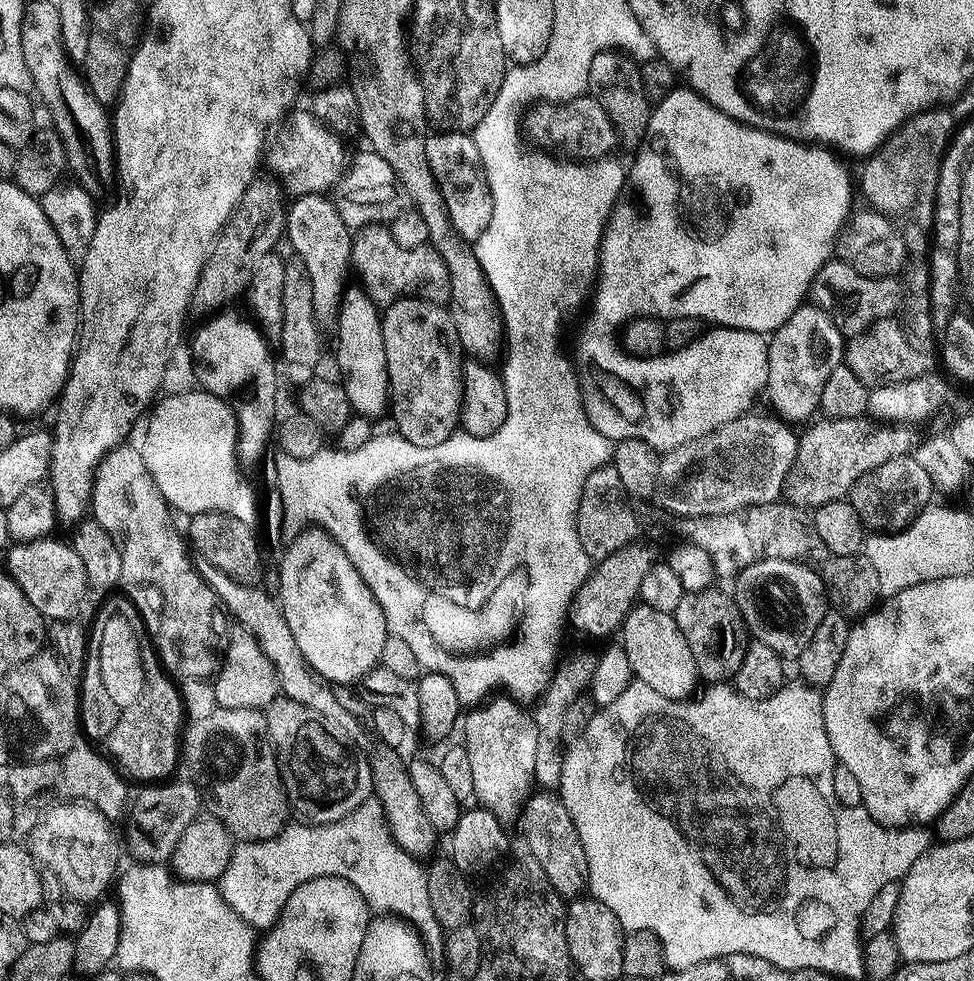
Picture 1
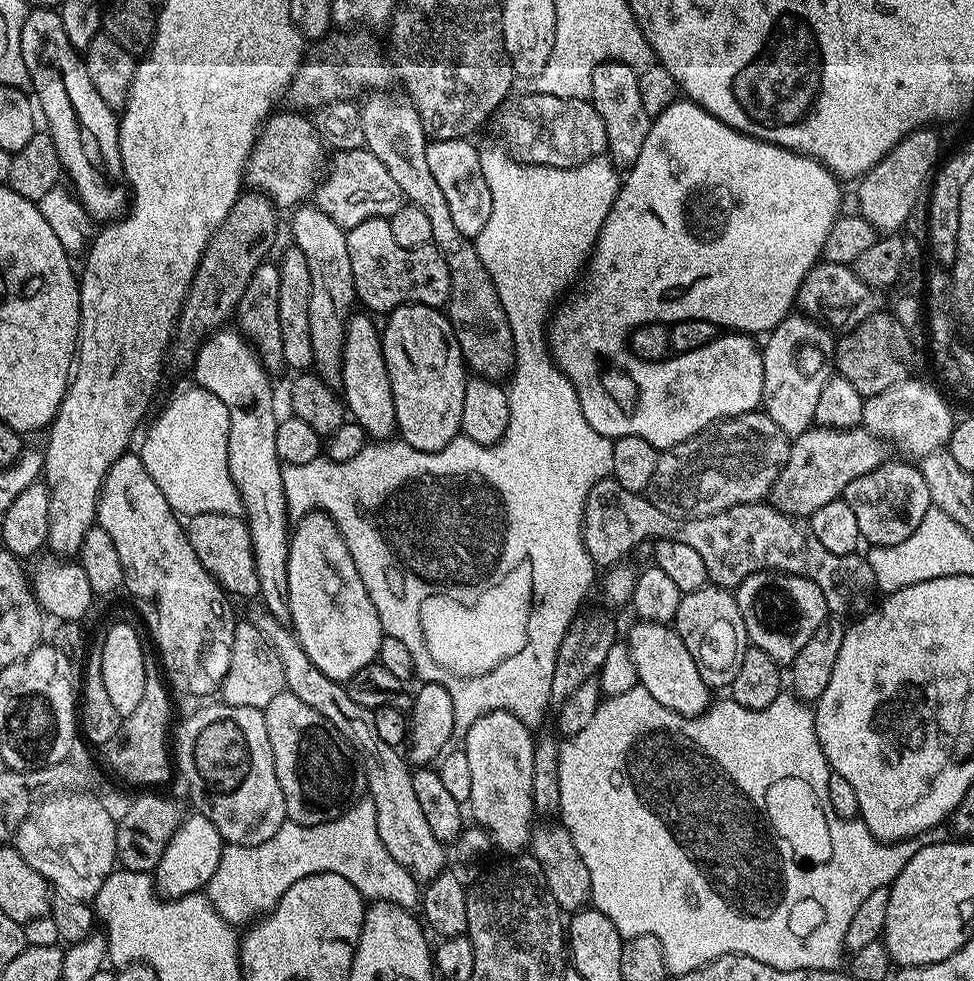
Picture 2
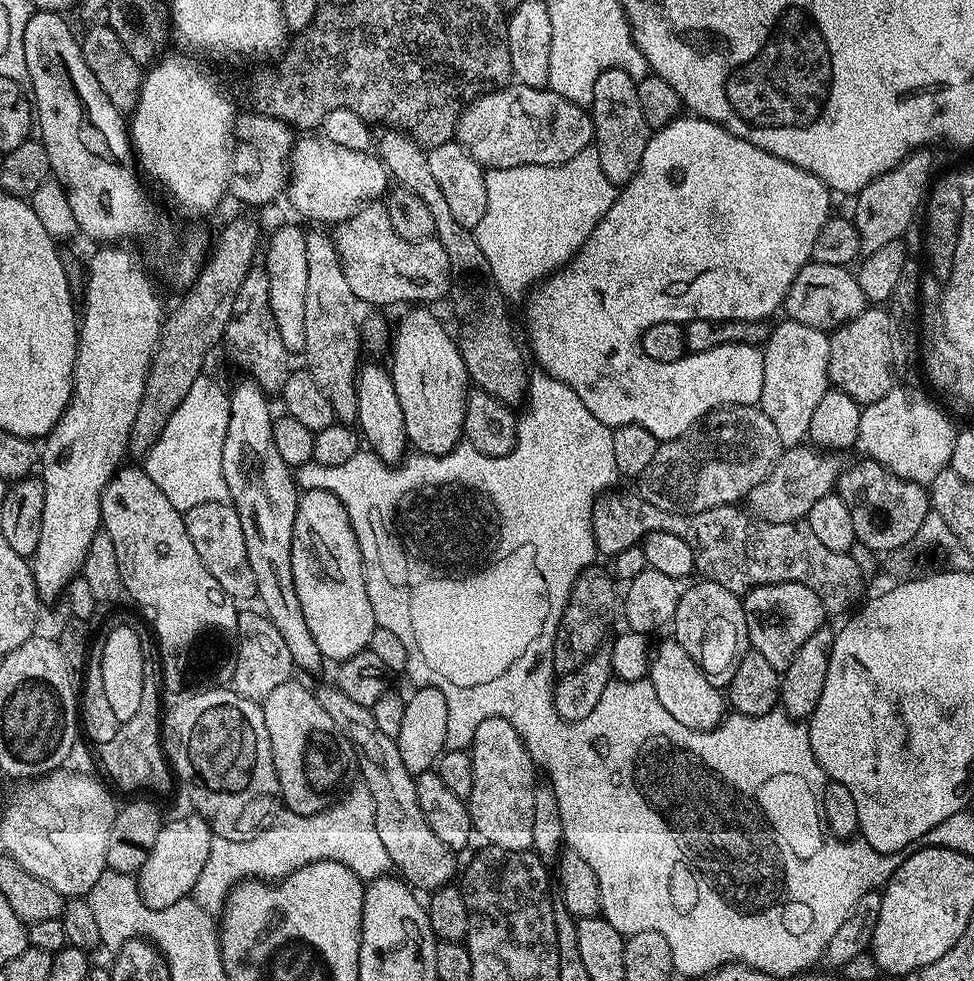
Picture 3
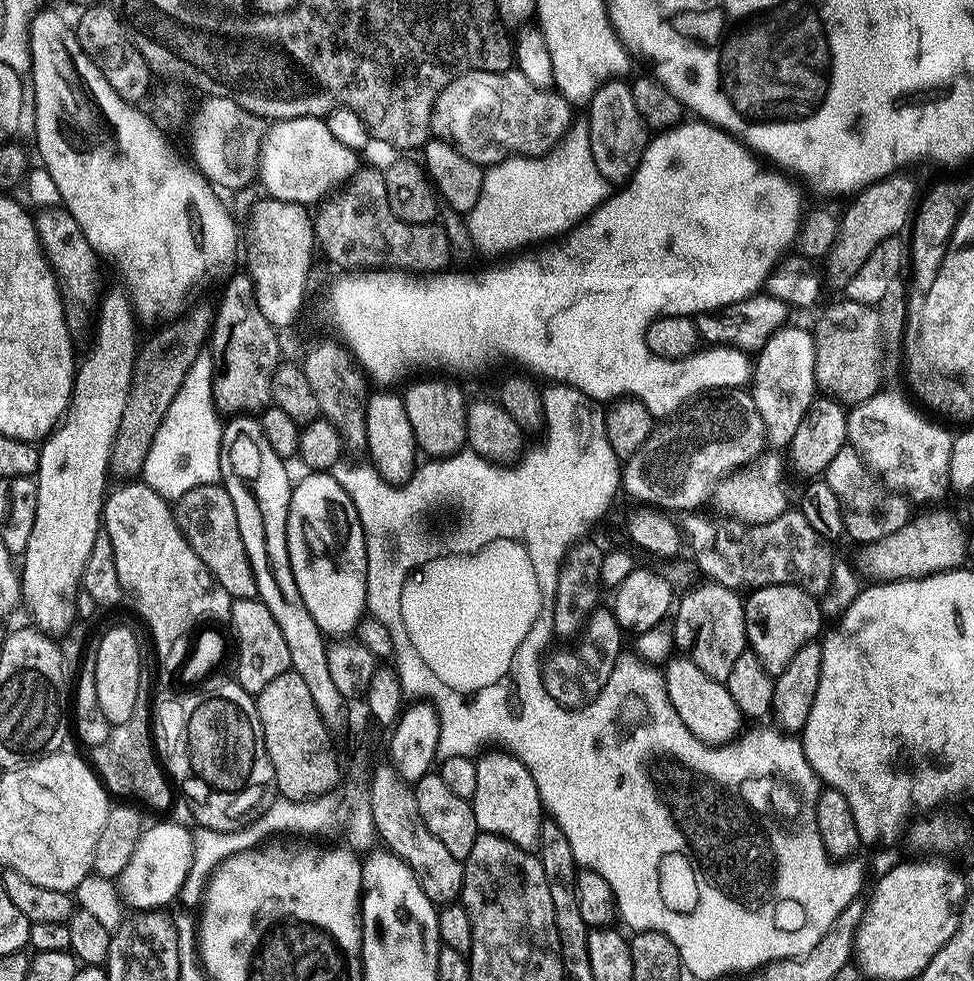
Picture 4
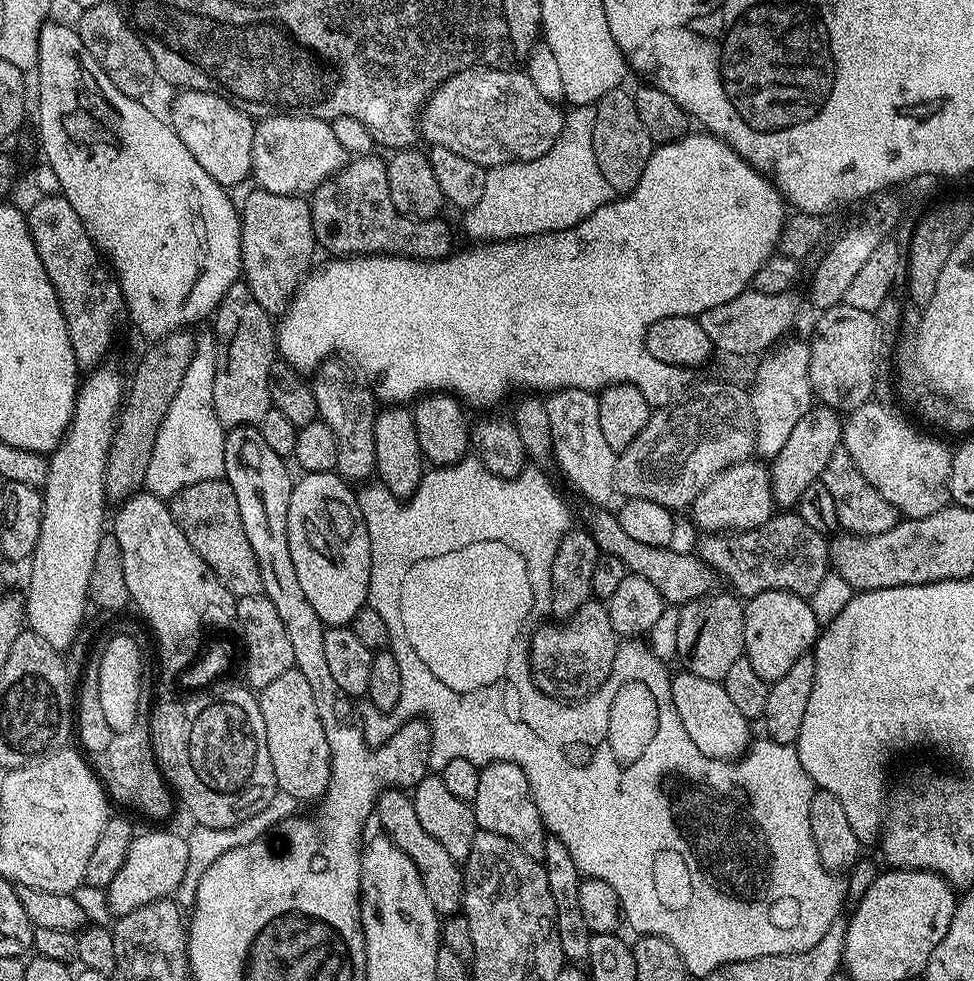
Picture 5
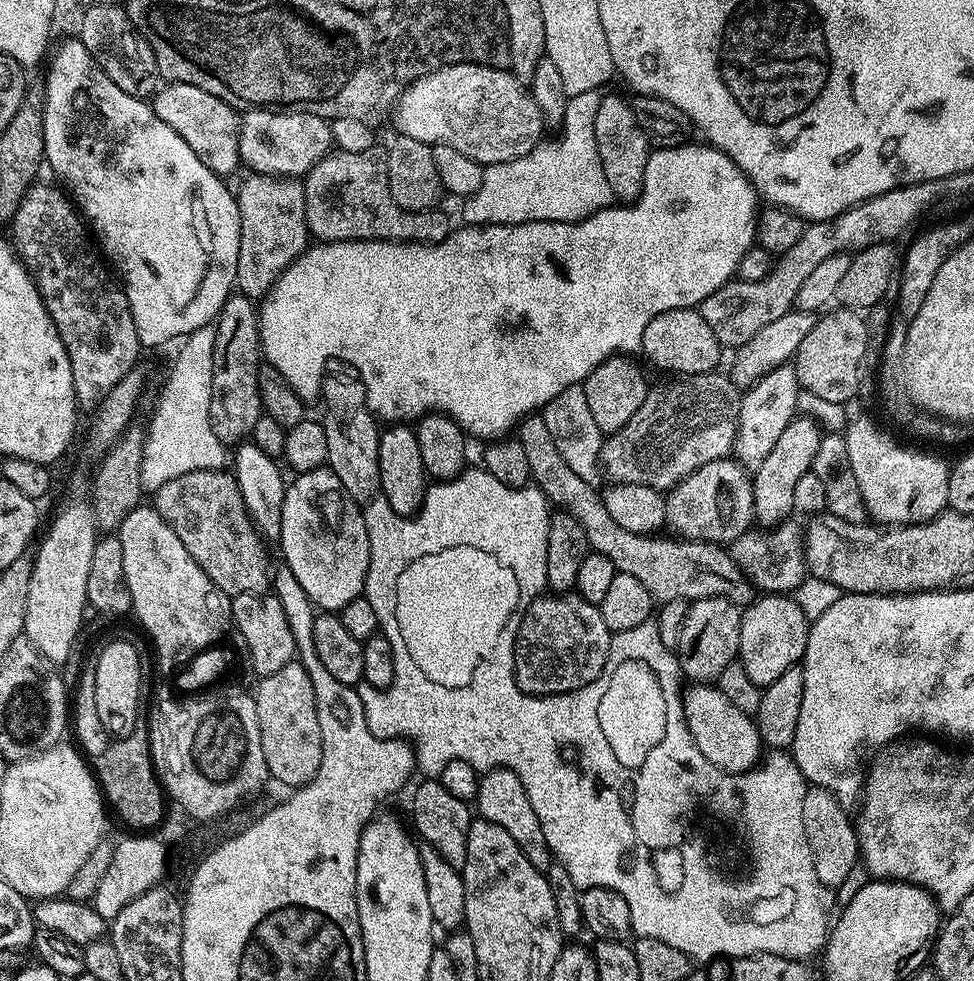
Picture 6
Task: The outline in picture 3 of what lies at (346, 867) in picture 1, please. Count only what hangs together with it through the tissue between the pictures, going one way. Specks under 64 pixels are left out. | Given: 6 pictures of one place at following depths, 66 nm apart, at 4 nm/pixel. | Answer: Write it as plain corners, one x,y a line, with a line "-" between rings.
356,782
333,808
332,805
326,806
313,816
300,816
297,812
289,811
283,815
276,825
271,825
272,840
267,840
264,834
251,836
248,840
227,840
216,836
210,846
206,866
202,866
198,882
194,882
190,899
216,918
223,913
224,903
228,901
232,889
240,881
249,878
279,882
291,872
319,860
336,860
354,870
357,878
365,882
377,880
392,868
390,854
386,854
382,838
378,838
378,826
374,822
374,798
366,783

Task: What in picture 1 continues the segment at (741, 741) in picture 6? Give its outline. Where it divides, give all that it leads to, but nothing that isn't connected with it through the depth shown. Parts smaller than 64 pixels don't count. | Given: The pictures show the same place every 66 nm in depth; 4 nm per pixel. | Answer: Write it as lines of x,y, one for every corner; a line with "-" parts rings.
647,602
637,603
628,611
622,625
623,632
622,646
626,650
626,658
630,660
632,675
639,683
677,702
697,691
694,654
690,654
690,646
686,646
686,638
682,638
682,630
678,630
673,613
658,610

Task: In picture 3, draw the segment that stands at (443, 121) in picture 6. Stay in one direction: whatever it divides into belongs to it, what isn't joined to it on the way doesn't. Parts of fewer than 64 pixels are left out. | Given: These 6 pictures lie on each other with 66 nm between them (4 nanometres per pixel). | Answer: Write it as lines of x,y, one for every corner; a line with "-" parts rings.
508,82
503,86
481,92
484,93
477,100
470,101
465,108
463,105
462,111
456,116
454,136
482,166
563,164
565,160
577,156
593,143
591,115
581,105
562,98
547,87
532,87
521,82

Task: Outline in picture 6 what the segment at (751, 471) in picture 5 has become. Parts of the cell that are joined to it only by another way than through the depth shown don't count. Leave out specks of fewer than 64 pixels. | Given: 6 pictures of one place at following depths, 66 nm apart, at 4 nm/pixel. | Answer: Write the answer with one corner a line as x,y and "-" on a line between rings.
735,458
708,462
667,493
664,506
667,527
672,527
680,538
721,546
736,541
753,527
756,518
752,481
749,469

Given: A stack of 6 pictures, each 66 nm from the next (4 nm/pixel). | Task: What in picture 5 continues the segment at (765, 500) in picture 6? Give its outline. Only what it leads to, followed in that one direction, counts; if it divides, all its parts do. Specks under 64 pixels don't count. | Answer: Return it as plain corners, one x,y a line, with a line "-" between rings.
822,403
806,410
802,418
798,418
790,438
770,460
770,475
772,477
772,499
781,509
795,509
796,503
802,498
802,490
806,486
817,483
826,470
826,462
842,444
842,416
835,408
827,408

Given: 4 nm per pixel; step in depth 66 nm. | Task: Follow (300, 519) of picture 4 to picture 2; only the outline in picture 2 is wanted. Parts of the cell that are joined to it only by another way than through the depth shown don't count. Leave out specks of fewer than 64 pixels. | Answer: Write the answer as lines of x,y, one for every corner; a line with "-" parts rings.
313,510
308,515
295,521
288,542
288,616
290,627
296,634
296,641
304,653
332,680
347,682
358,670
373,663
380,655
380,643
385,636
378,610
370,602
370,594
364,592
362,578
357,576
358,566
336,529
331,516
320,510

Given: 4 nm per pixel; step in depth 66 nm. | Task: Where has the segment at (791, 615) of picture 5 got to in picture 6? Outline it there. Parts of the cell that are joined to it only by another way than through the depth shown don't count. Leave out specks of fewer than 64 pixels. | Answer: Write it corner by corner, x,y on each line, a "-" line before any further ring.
764,594
753,599
740,614
738,657
750,680
763,690
778,682
786,670
797,667
804,659
809,627
808,616
791,595

